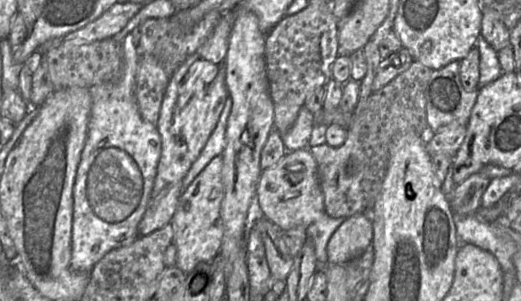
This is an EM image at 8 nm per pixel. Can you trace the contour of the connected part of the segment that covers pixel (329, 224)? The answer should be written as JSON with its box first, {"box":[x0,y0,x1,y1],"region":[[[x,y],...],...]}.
{"box":[306,212,346,271],"region":[[[324,212],[318,220],[306,228],[307,239],[314,246],[317,271],[323,271],[325,264],[328,263],[327,244],[332,234],[346,219],[333,218]]]}

